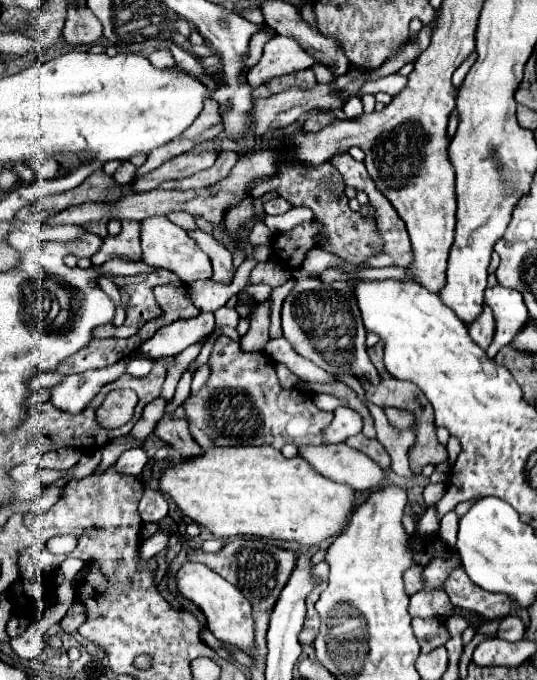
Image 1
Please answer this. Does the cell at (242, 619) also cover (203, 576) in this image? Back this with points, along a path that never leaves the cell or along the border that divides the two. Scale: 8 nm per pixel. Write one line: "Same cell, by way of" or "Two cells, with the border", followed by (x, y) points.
Same cell, by way of (229, 605)

